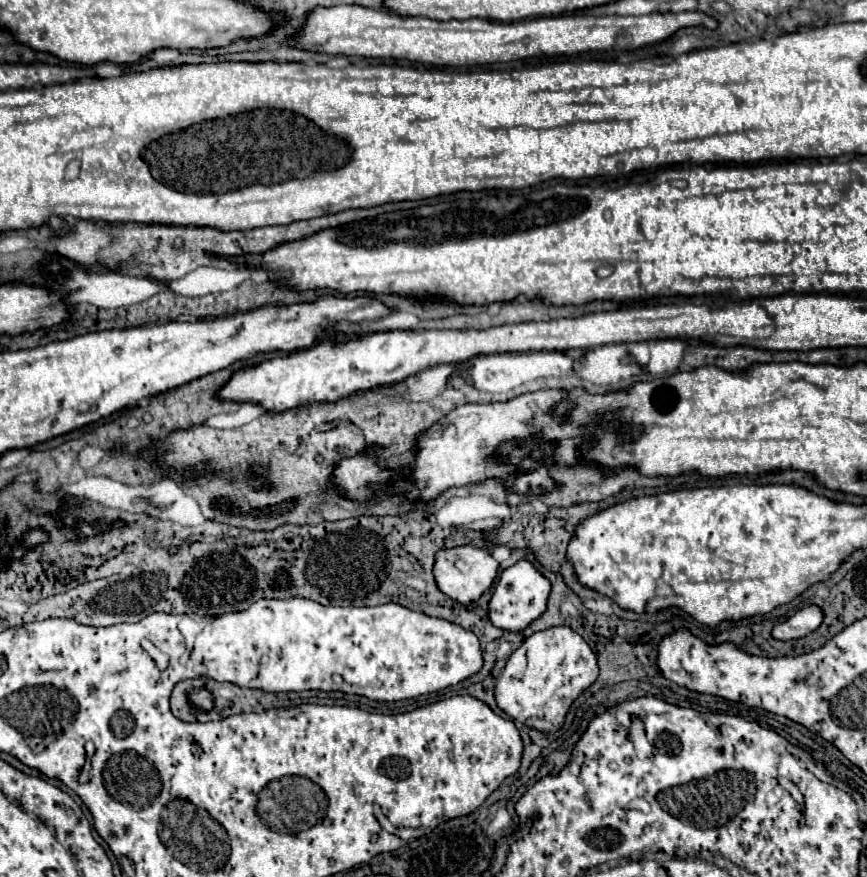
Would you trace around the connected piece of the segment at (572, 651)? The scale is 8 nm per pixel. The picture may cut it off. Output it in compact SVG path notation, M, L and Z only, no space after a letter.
M553 626L541 632L531 634L507 660L501 676L495 680L495 702L497 706L511 716L513 720L523 722L529 728L535 728L539 732L555 732L561 728L563 718L571 706L571 702L587 688L591 686L599 676L597 658L587 646L587 642L573 632L569 626Z

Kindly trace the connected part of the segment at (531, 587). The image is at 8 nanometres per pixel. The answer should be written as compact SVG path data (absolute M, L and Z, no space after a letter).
M519 560L511 568L503 570L503 574L499 578L499 584L495 588L495 594L493 594L491 602L489 602L489 618L501 630L521 632L523 628L527 628L527 624L531 624L535 618L539 618L545 612L549 592L551 592L549 580L543 578L533 568L531 562Z

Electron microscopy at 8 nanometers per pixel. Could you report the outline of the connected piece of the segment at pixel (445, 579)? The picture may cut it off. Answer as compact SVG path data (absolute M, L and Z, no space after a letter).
M459 546L453 550L441 550L441 554L437 554L437 566L433 568L433 574L443 594L447 594L451 600L457 600L459 604L469 604L479 600L491 588L499 574L499 562L483 548Z

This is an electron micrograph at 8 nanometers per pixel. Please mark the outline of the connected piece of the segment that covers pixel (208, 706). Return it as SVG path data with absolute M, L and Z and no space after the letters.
M193 688L187 692L187 700L195 706L197 712L213 710L213 694L207 688Z

